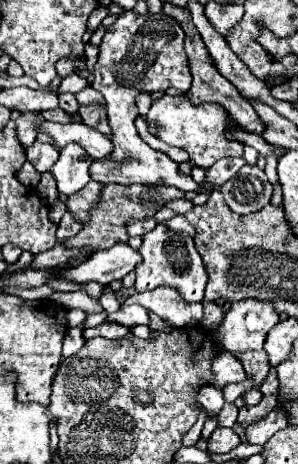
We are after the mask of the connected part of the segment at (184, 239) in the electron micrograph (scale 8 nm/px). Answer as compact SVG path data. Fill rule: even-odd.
M158 224L152 232L142 236L142 246L140 246L140 256L142 262L135 268L136 292L146 292L154 290L158 286L170 286L178 290L186 302L202 302L204 300L204 288L208 282L208 274L204 268L204 262L194 246L192 236L184 232L174 232L166 224Z

